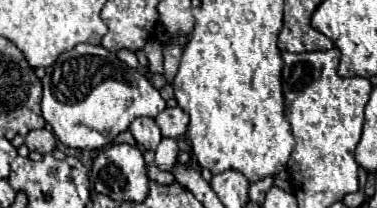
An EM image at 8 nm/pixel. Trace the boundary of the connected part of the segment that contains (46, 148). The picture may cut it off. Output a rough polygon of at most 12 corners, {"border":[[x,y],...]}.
{"border":[[31,130],[25,136],[29,150],[51,154],[55,136],[51,130]]}

